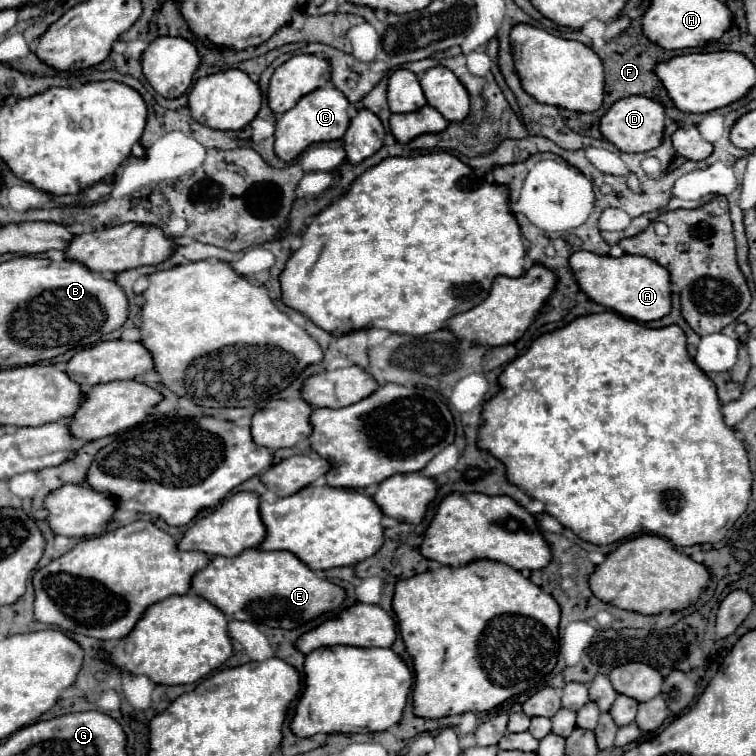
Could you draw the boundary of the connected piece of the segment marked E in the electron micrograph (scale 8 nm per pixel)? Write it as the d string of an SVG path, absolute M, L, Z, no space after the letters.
M255 548L233 558L213 556L211 562L191 578L191 592L209 600L231 620L261 622L289 630L339 608L345 598L339 586L317 578L313 570L291 552L261 552Z

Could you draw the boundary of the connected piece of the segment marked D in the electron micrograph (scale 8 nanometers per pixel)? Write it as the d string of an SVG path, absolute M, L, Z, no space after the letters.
M627 96L617 100L601 118L601 134L615 144L621 152L645 152L659 146L665 128L665 110L659 102L645 96Z

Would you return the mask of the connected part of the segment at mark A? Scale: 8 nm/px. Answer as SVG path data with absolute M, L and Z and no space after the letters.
M575 252L569 258L571 272L581 286L581 290L597 304L637 322L659 320L671 310L671 290L669 290L669 272L659 266L655 260L645 256L599 256L593 252Z

